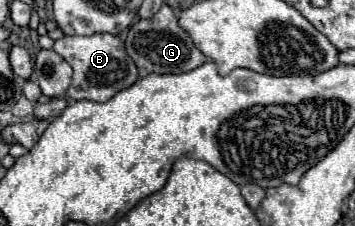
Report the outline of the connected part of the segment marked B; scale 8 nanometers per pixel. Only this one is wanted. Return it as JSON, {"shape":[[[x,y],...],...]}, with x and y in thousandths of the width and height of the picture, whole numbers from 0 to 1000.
{"shape":[[[268,146],[256,164],[200,164],[183,155],[177,173],[155,181],[149,226],[166,235],[200,296],[206,296],[206,358],[189,403],[189,429],[223,447],[223,438],[256,438],[256,447],[301,447],[330,403],[358,394],[386,358],[386,296],[358,243],[346,190],[335,164],[307,146]]]}

